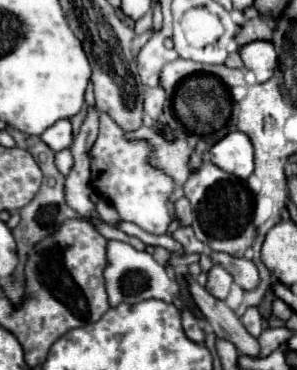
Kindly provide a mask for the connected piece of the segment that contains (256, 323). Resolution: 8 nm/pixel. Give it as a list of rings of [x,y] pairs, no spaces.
[[[248,307],[246,309],[246,313],[242,315],[242,325],[254,337],[258,337],[262,333],[262,317],[260,317],[260,313],[258,313],[256,307]]]

